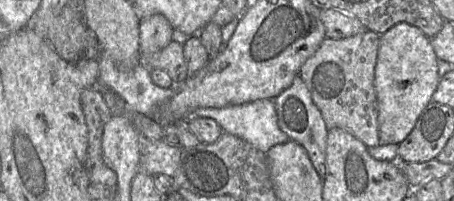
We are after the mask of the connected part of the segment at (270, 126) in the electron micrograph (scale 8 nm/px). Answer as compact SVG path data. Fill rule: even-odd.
M257 99L243 104L229 105L220 108L198 108L191 115L192 117L213 118L224 132L249 142L264 153L274 145L290 140L289 136L283 132L278 125L273 99Z

